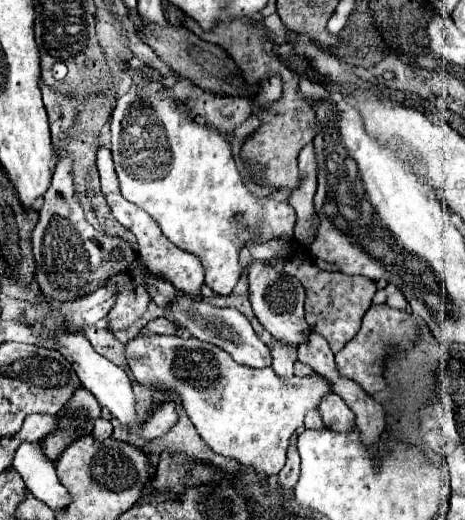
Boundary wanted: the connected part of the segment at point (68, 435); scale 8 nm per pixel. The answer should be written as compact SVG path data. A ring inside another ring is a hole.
M78 387L70 401L60 409L56 427L44 439L40 439L44 455L56 463L68 445L92 433L94 421L100 417L100 413L100 403L94 399L94 395L90 395L88 389Z

